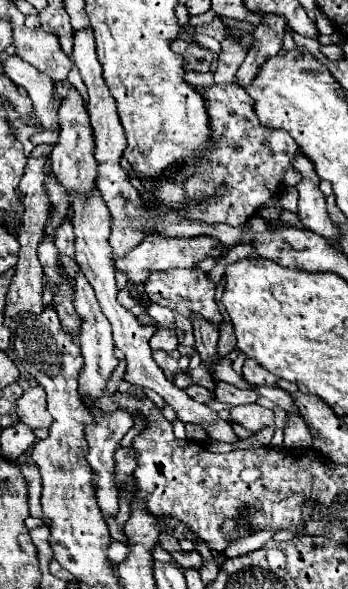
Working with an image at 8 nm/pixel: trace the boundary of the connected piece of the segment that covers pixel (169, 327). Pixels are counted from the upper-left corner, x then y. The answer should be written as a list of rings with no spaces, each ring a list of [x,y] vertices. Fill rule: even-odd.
[[[149,302],[147,313],[157,322],[157,331],[151,338],[152,353],[157,350],[172,351],[177,348],[175,317],[167,307]]]

